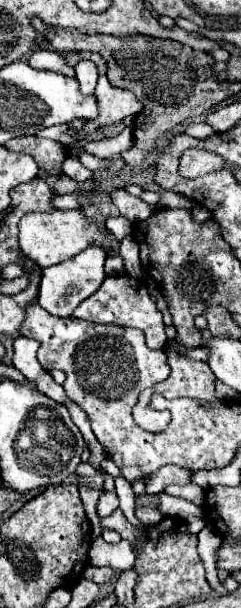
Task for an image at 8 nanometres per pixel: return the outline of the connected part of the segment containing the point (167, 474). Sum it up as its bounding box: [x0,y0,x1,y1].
[146,465,189,494]

